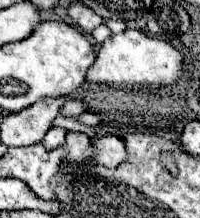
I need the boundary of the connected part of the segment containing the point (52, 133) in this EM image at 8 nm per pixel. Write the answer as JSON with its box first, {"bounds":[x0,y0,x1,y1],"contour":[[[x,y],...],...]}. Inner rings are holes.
{"bounds":[41,127,66,149],"contour":[[[52,127],[41,142],[46,149],[56,149],[64,145],[64,137],[66,137],[66,131],[62,127]]]}

